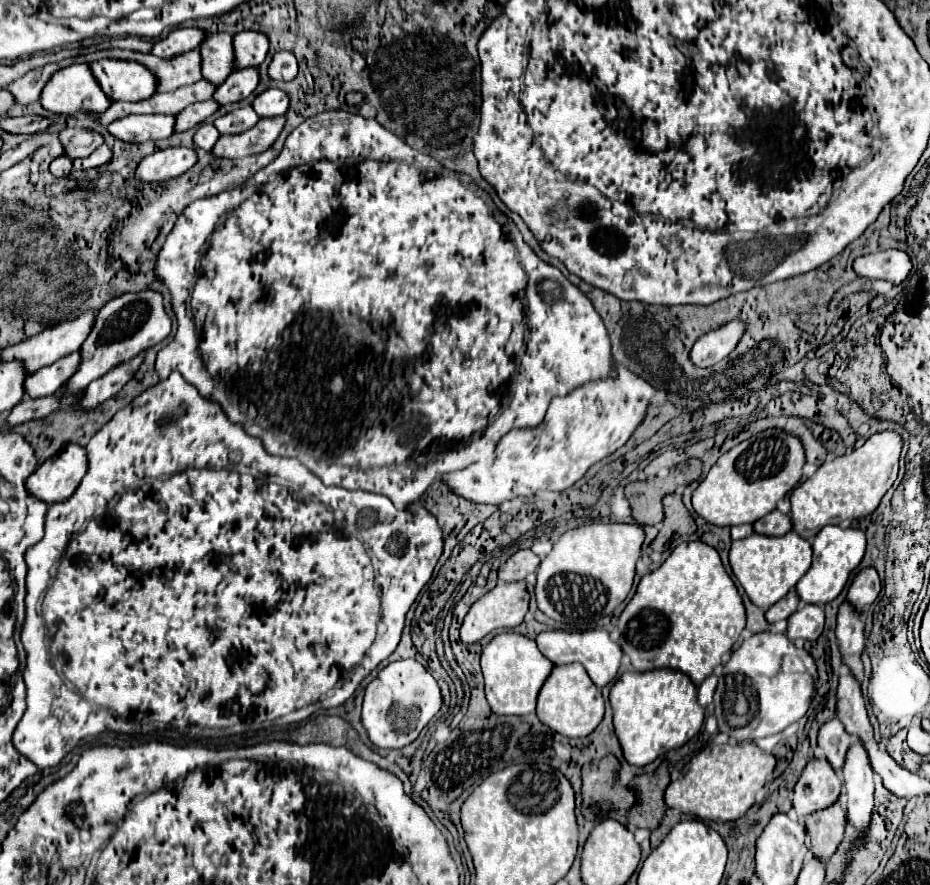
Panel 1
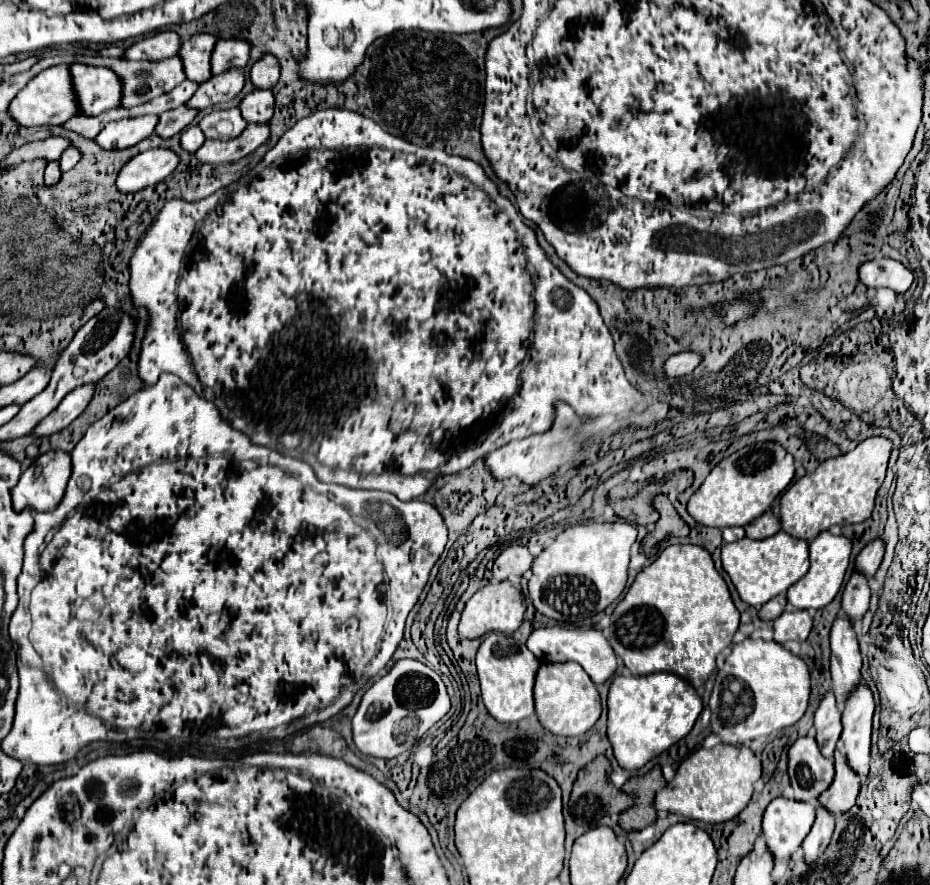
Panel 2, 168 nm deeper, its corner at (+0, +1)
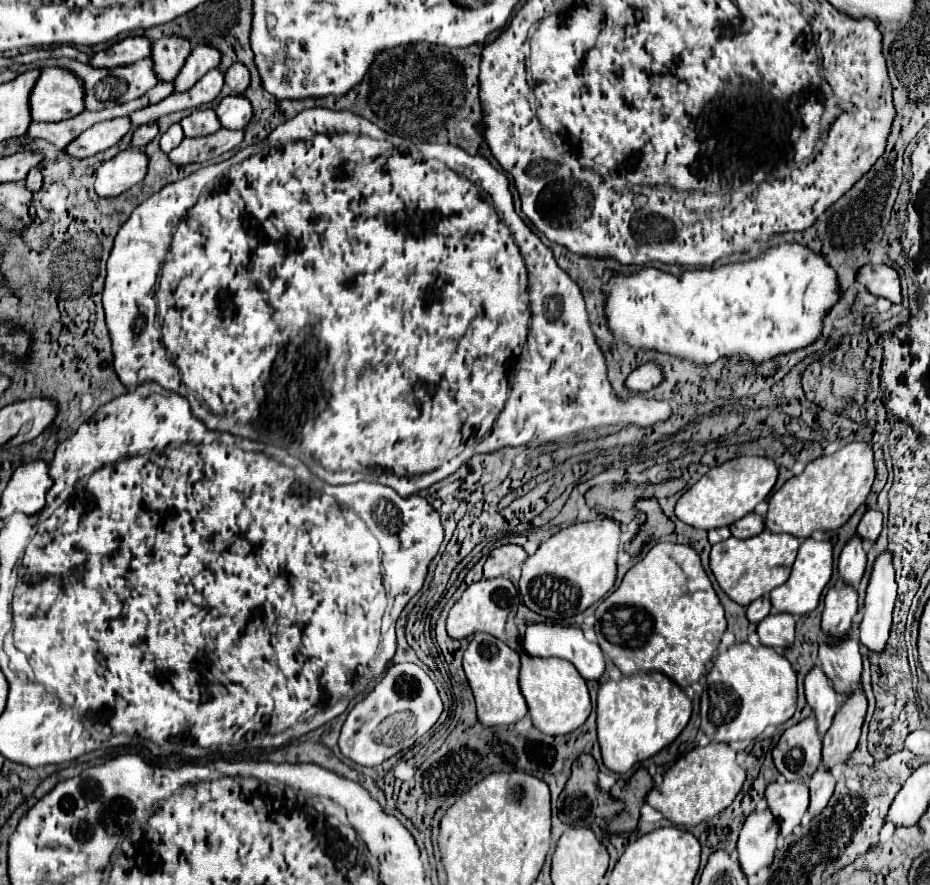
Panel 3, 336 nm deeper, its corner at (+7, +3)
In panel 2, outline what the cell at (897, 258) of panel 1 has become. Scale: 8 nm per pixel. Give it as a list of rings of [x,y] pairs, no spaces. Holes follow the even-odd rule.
[[[882,257],[872,259],[860,267],[860,281],[872,289],[888,287],[896,293],[906,293],[912,285],[912,273],[900,261]]]

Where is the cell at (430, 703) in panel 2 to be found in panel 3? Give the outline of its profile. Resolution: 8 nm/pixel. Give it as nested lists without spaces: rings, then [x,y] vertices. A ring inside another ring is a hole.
[[[393,663],[373,691],[349,711],[339,737],[341,753],[359,765],[375,767],[391,755],[411,747],[433,727],[441,711],[443,703],[433,679],[419,665]]]

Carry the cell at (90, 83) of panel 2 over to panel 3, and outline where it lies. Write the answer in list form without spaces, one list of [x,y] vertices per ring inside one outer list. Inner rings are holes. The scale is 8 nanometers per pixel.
[[[45,67],[41,69],[41,77],[33,89],[33,97],[29,99],[33,107],[33,121],[65,121],[85,111],[85,83],[69,69],[61,67]]]

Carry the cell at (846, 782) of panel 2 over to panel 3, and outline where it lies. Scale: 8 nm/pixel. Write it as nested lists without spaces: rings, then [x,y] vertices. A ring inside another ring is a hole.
[[[861,689],[853,693],[853,697],[849,697],[837,711],[829,733],[823,737],[823,765],[827,771],[833,771],[833,767],[839,763],[847,763],[855,751],[865,711],[867,699]]]

